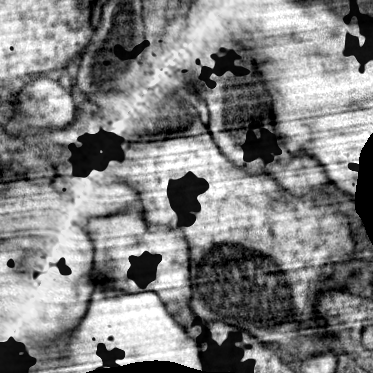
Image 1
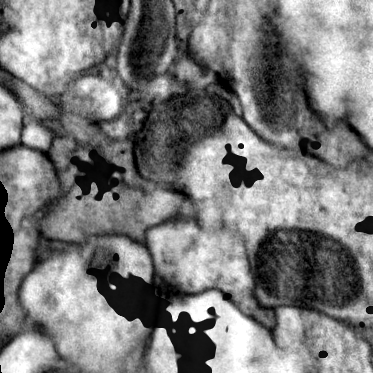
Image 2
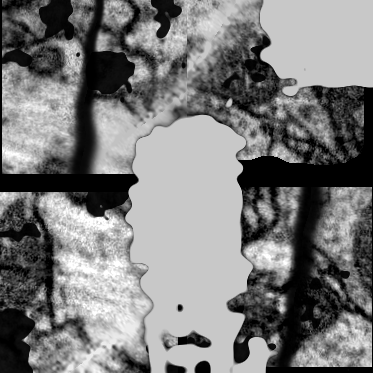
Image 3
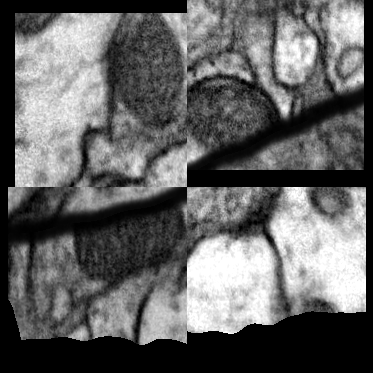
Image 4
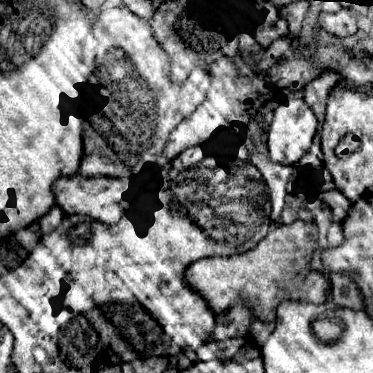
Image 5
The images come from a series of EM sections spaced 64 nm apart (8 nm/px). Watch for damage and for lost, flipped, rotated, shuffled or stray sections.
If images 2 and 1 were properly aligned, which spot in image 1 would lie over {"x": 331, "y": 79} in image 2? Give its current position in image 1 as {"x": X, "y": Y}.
{"x": 301, "y": 104}

